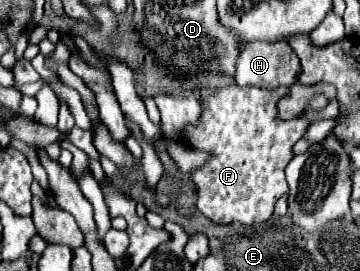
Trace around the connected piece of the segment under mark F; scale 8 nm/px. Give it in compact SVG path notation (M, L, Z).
M226 86L226 88L200 88L202 98L202 114L196 124L190 124L182 130L182 142L190 144L192 150L208 152L212 158L198 170L190 172L190 178L198 186L198 210L210 218L214 224L226 226L240 222L242 226L258 226L270 220L274 212L274 204L280 196L288 192L288 184L284 178L284 168L290 158L294 158L292 146L306 134L310 120L300 114L292 120L278 122L278 100L288 96L288 88L264 90L264 88L240 88L240 86Z

